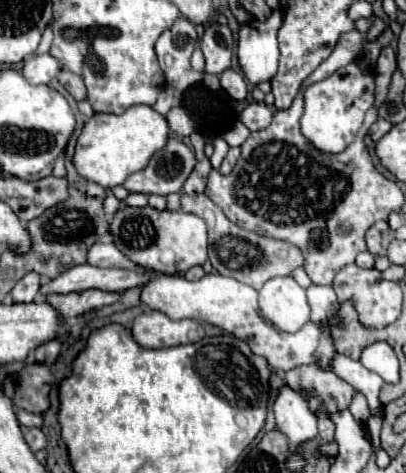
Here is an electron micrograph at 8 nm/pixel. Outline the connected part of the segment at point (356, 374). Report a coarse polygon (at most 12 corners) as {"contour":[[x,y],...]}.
{"contour":[[336,356],[332,370],[366,396],[372,414],[384,416],[380,376],[348,356]]}

